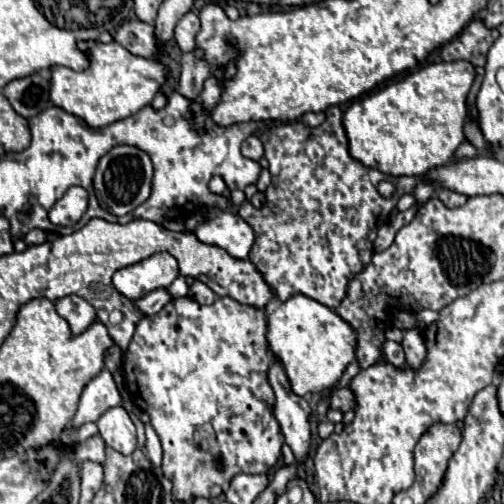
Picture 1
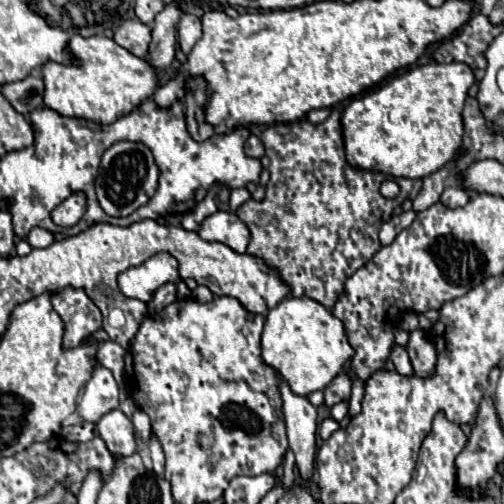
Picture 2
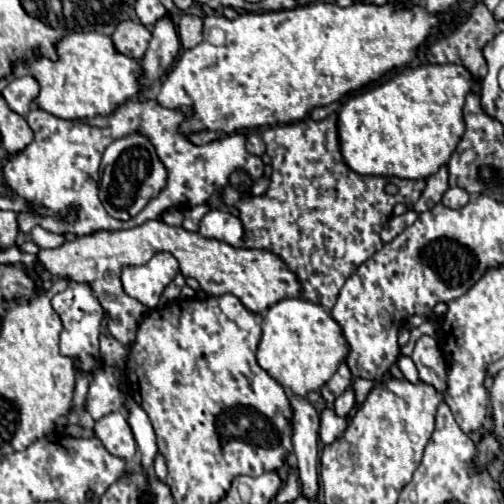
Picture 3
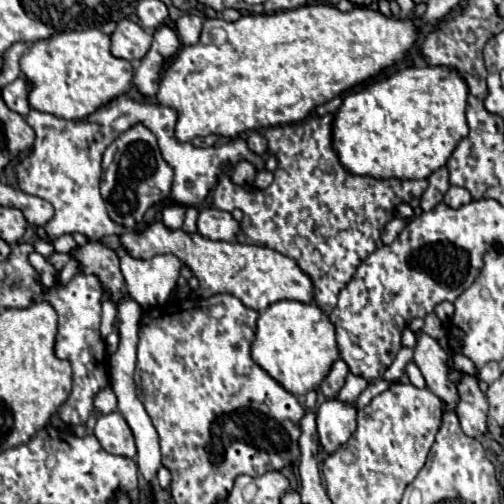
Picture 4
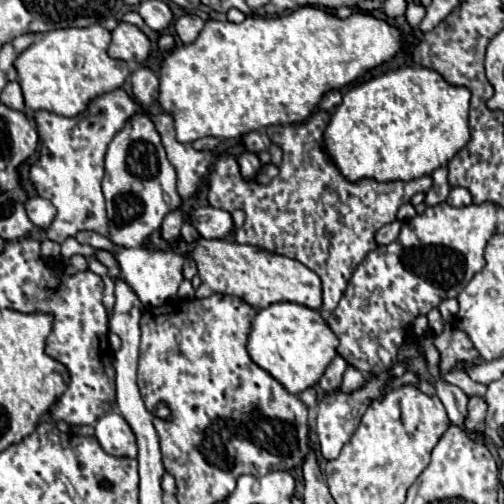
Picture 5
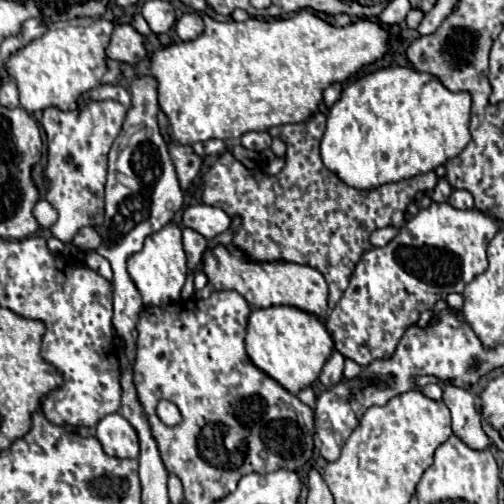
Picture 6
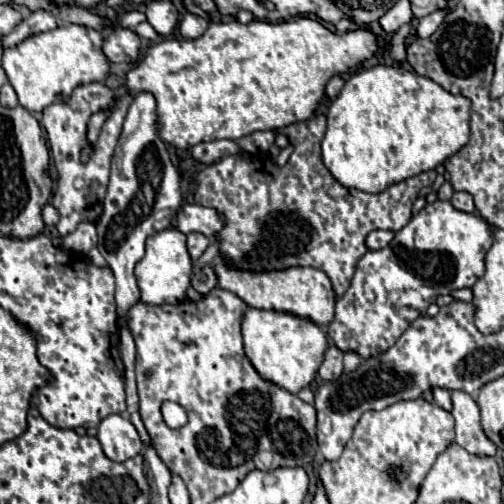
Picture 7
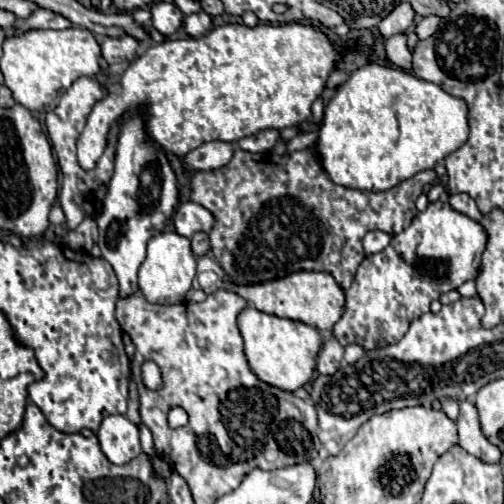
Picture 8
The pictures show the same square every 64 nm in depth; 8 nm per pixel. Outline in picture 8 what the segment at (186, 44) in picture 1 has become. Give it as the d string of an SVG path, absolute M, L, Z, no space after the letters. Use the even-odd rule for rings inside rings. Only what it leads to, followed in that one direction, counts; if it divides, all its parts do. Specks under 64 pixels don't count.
M200 10L196 14L190 14L190 16L184 18L184 28L190 36L200 38L200 36L204 36L204 32L210 32L212 16L208 16L204 10Z

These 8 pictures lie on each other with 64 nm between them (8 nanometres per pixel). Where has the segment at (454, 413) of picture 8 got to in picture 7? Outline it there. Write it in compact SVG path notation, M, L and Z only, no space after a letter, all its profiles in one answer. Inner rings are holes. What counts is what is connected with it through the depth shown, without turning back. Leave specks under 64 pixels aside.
M436 388L436 390L434 390L434 400L436 400L436 404L438 404L440 408L452 412L452 398L450 398L450 392L448 392L448 390Z

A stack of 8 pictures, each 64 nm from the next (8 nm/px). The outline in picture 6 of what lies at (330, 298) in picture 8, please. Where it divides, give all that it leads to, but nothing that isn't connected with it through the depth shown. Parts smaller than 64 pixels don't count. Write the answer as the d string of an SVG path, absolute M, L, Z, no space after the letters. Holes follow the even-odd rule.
M218 246L206 250L202 256L204 272L208 274L208 286L214 290L234 290L238 292L252 308L270 308L270 306L292 306L302 312L310 312L316 318L324 320L328 316L328 284L316 268L300 266L292 262L272 262L272 264L252 264L246 262L240 250L228 250Z

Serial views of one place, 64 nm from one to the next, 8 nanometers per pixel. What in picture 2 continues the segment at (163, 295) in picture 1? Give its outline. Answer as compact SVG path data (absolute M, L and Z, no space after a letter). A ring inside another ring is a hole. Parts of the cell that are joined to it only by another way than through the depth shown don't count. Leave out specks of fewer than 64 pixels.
M172 282L172 284L165 284L161 288L157 290L154 294L154 298L152 301L147 303L148 310L151 313L160 312L169 304L175 302L177 300L176 296L176 282Z

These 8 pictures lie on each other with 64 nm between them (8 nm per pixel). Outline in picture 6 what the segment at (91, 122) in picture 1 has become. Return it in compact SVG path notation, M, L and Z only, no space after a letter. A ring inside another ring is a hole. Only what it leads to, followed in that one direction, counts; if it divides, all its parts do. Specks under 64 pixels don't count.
M104 18L60 22L44 32L40 38L20 48L20 52L14 52L8 58L6 72L18 86L22 108L30 114L40 112L48 106L72 110L82 92L100 84L114 84L120 76L120 64L112 62L104 52L110 42L112 30L114 22Z

